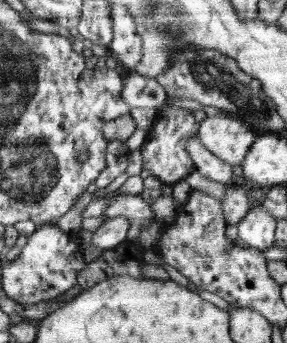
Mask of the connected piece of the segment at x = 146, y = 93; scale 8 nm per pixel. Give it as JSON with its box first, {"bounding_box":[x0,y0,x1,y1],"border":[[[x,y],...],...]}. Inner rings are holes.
{"bounding_box":[121,72,167,109],"border":[[[131,72],[124,79],[124,88],[121,98],[129,108],[156,108],[158,109],[167,100],[164,87],[156,80],[146,78],[136,72]]]}

